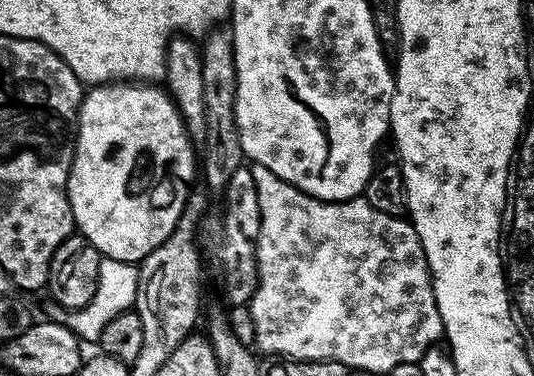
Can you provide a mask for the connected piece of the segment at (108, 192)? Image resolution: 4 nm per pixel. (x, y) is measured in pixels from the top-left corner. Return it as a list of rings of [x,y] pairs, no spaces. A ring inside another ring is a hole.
[[[120,81],[118,83],[100,83],[92,86],[83,96],[83,102],[79,105],[79,125],[75,136],[75,156],[71,162],[71,172],[67,182],[67,196],[71,212],[75,218],[78,234],[84,235],[96,249],[100,256],[113,261],[125,261],[126,263],[140,264],[143,258],[153,249],[157,249],[173,233],[179,218],[183,216],[185,201],[191,196],[193,184],[197,177],[197,151],[183,124],[183,118],[179,116],[174,101],[162,86],[152,85],[147,81]]]

